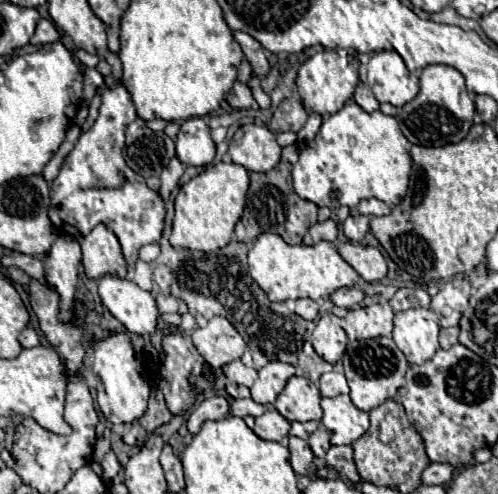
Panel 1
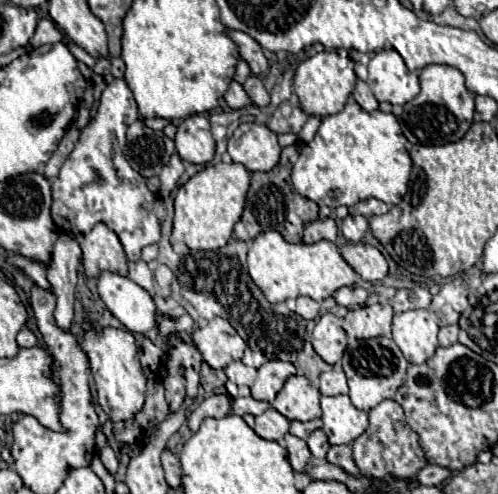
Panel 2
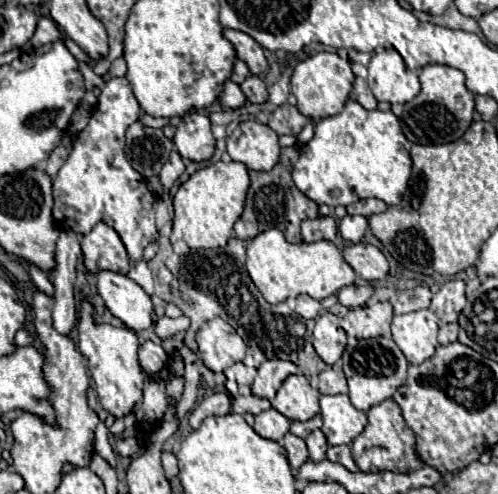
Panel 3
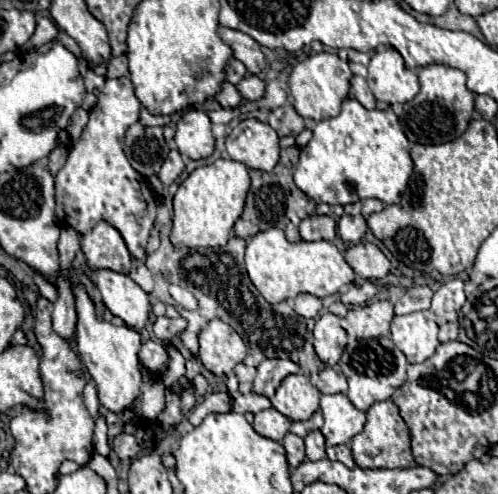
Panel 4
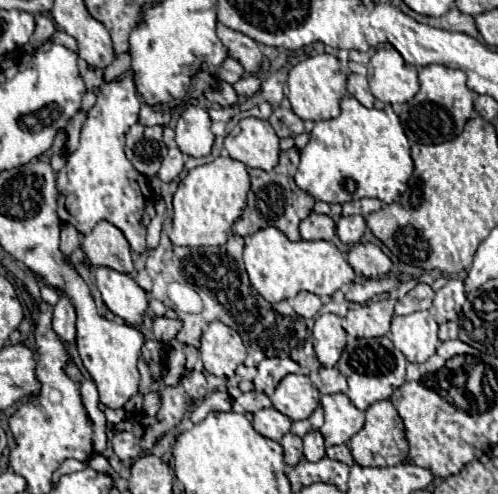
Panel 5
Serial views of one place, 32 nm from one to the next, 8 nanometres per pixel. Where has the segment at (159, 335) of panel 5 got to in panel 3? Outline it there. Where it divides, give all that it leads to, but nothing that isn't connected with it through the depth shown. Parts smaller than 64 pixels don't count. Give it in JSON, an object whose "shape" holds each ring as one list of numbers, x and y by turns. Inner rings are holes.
{"shape":[[162,316,158,322,156,322,156,334,160,338,172,338,180,332,186,332,190,328,190,318,188,316,180,316,180,318,168,318,168,316]]}

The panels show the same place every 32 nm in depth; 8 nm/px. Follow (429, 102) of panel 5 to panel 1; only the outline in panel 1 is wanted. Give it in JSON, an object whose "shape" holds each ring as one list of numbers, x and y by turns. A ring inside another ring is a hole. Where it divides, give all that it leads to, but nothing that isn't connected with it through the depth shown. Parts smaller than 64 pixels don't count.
{"shape":[[432,64,420,72,420,92,412,102,404,104,398,116,398,122,400,122,402,134,412,144,444,146,444,144,456,144,464,140,464,136,472,128,474,114,476,114,474,102,466,92,464,76,456,68]]}

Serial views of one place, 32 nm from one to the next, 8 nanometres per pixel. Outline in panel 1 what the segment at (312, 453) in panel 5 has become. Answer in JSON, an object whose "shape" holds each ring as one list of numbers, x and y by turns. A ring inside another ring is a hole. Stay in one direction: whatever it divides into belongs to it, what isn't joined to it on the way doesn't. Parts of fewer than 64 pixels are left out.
{"shape":[[318,426,318,430,310,434,308,444,310,444,310,448,312,448,314,456,316,456,318,460,322,460,322,458,326,456,328,448,332,446,332,444,330,444,330,434,328,434,328,430,326,430,324,426]]}

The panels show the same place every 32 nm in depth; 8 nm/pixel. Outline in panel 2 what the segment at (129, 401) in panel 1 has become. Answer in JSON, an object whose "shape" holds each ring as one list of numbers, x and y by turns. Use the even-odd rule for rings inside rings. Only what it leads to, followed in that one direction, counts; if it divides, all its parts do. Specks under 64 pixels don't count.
{"shape":[[84,324,84,338,80,346,90,360,90,370,94,374,98,392,96,400,106,412,106,416,112,422,126,422,134,418,144,408,146,382,148,382,142,364,138,360,138,348,134,336,128,330,116,330,116,328,104,328,102,332,94,332,90,330,88,324]]}

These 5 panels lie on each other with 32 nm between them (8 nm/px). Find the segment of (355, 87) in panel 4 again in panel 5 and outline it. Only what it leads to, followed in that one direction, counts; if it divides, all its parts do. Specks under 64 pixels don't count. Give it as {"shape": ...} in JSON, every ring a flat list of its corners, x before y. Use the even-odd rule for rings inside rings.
{"shape":[[350,74,350,76,348,76,348,94,354,96,362,106,374,108,374,96,372,96,372,92,370,92,370,88,368,88,366,76]]}

